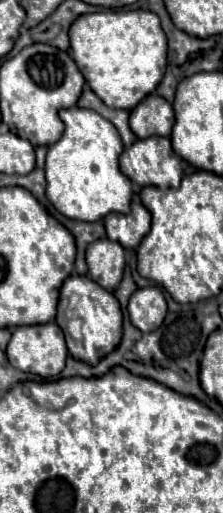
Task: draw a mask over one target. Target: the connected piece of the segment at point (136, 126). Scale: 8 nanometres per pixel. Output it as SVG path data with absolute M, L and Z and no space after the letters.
M156 93L148 95L138 107L130 111L130 129L138 139L154 135L168 137L172 127L174 127L174 109L164 97Z

